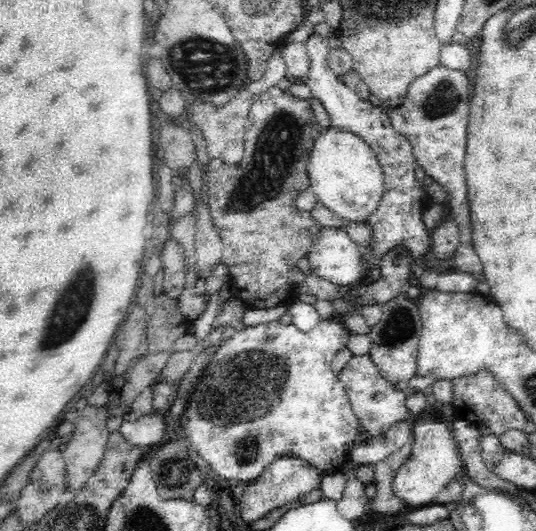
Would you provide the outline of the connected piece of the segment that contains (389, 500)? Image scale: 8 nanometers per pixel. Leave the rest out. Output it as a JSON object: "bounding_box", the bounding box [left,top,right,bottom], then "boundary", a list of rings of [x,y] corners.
{"bounding_box":[368,435,414,515],"boundary":[[[414,435],[410,437],[406,447],[400,447],[394,451],[386,461],[380,461],[374,465],[374,485],[376,485],[376,497],[368,503],[370,513],[386,513],[386,515],[402,515],[406,513],[408,505],[392,495],[392,483],[396,477],[396,471],[408,461],[412,453]]]}

